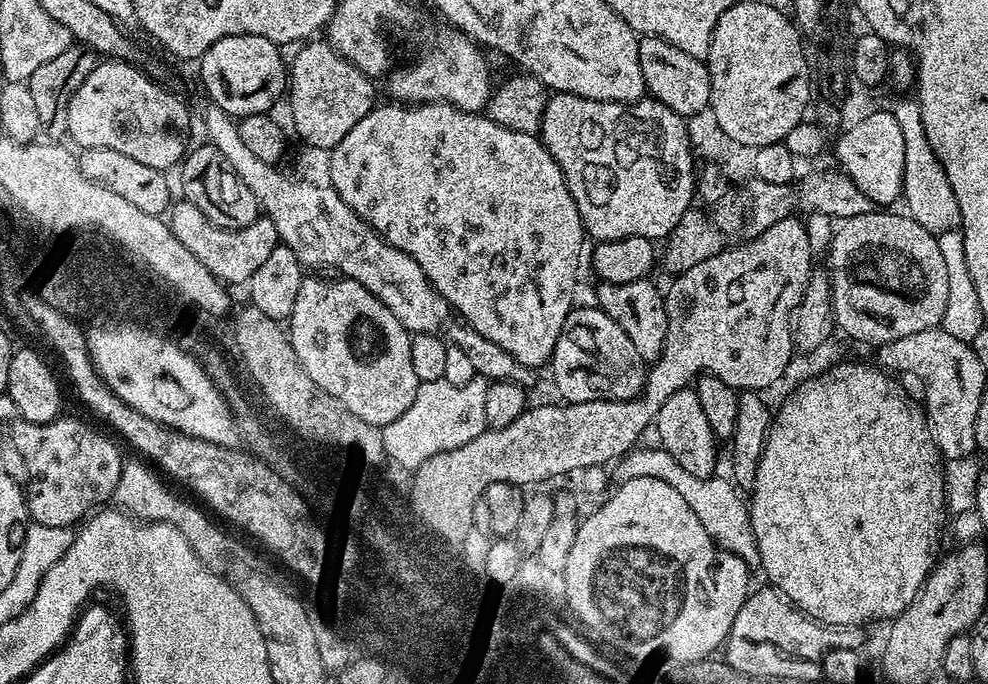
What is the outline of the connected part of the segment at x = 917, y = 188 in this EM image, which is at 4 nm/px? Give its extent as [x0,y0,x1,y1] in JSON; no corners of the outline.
[894,99,961,234]

